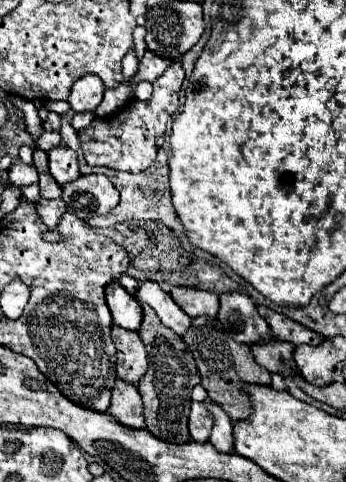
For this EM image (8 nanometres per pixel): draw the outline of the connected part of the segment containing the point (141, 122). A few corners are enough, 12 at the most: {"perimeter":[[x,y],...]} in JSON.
{"perimeter":[[181,61],[149,101],[79,131],[85,161],[129,173],[157,155],[179,103]]}

